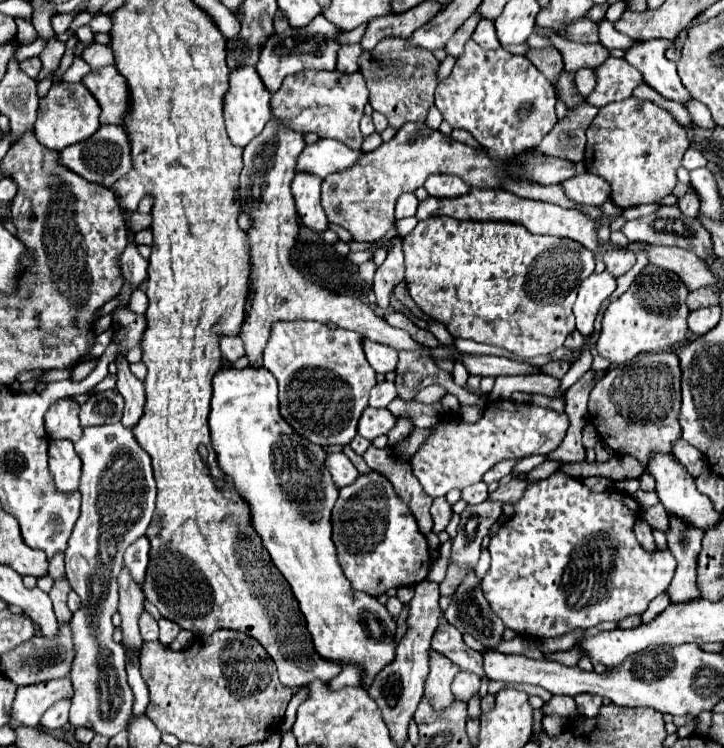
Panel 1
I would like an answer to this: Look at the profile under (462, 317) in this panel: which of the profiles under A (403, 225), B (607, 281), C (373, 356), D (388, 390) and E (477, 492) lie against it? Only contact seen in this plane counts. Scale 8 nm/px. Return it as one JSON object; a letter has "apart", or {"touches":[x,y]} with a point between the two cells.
{"A":{"touches":[412,229]},"B":{"touches":[575,299]},"C":"apart","D":"apart","E":"apart"}

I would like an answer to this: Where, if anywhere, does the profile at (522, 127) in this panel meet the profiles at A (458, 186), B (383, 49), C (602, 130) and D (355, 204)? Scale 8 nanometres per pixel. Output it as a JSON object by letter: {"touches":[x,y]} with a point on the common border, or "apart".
{"A":"apart","B":{"touches":[434,93]},"C":"apart","D":{"touches":[506,158]}}

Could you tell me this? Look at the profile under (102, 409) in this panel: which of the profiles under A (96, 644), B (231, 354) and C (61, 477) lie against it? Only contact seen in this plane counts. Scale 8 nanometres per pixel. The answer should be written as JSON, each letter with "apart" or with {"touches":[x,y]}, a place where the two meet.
{"A":{"touches":[101,424]},"B":"apart","C":"apart"}

